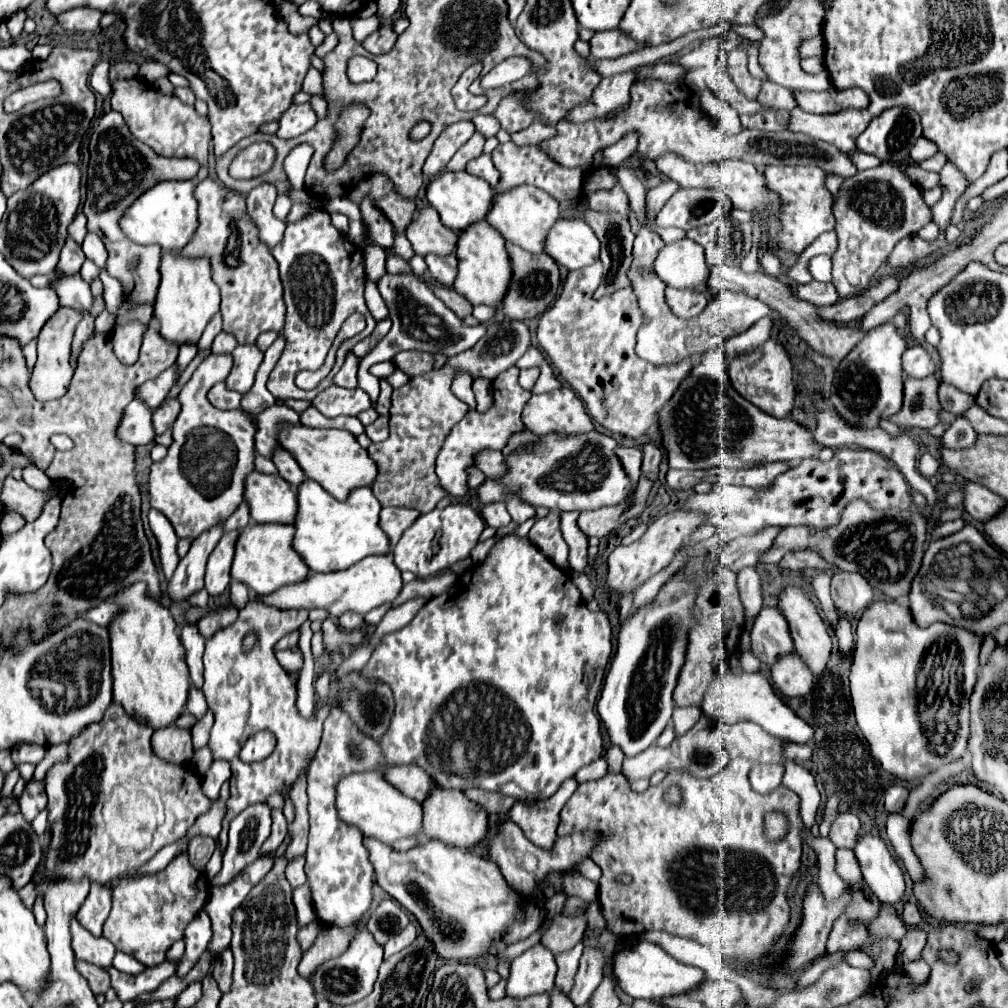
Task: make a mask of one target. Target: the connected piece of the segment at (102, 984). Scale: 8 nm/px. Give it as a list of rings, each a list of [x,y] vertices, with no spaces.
[[[76,960],[76,968],[82,976],[86,976],[90,988],[94,994],[100,994],[100,992],[106,992],[110,988],[110,974],[106,968],[100,968],[100,966],[94,966],[90,962],[84,962],[84,960]]]

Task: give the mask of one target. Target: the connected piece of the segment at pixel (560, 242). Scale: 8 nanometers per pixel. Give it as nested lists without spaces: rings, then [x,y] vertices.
[[[560,218],[546,240],[546,252],[564,268],[580,270],[600,260],[600,242],[584,220]]]

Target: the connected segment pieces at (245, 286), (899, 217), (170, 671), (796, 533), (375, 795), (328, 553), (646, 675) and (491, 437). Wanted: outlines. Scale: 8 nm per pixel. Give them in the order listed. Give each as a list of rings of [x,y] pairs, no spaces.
[[[206,178],[194,190],[198,202],[198,230],[194,238],[180,250],[184,256],[206,256],[216,264],[216,284],[222,292],[224,330],[234,334],[238,344],[254,344],[260,332],[284,328],[284,298],[278,264],[274,256],[256,244],[256,228],[248,220],[244,196],[220,186],[216,180]]]
[[[880,164],[846,178],[838,202],[834,202],[838,250],[832,258],[832,282],[840,298],[860,294],[868,288],[874,272],[888,258],[898,240],[914,236],[922,226],[932,222],[932,210],[922,200],[922,190],[910,182],[896,164]]]
[[[134,584],[132,588],[128,588],[128,592],[120,592],[120,596],[116,596],[116,602],[122,604],[124,610],[108,626],[112,640],[114,702],[120,704],[128,712],[128,716],[146,722],[154,730],[168,728],[186,712],[188,690],[190,690],[190,672],[184,660],[184,646],[180,642],[178,632],[174,632],[176,630],[174,618],[170,616],[168,608],[164,608],[160,602],[148,600],[148,596],[144,596],[144,584]]]
[[[852,500],[842,510],[840,522],[826,530],[810,530],[808,526],[788,526],[774,540],[772,548],[760,558],[762,564],[778,564],[786,552],[814,550],[826,562],[836,564],[844,572],[862,574],[880,594],[898,600],[910,594],[912,580],[920,570],[924,542],[928,536],[928,518],[912,510],[876,510],[866,500]]]
[[[356,772],[344,776],[336,786],[336,808],[346,824],[358,826],[364,836],[372,836],[384,844],[400,838],[422,838],[422,804],[404,796],[379,772]]]
[[[306,480],[298,486],[298,518],[294,548],[300,552],[312,572],[344,570],[350,564],[372,556],[390,554],[392,546],[380,528],[380,502],[370,488],[358,488],[346,502],[336,500],[318,482]]]
[[[676,576],[660,588],[650,606],[632,612],[622,622],[618,650],[606,674],[596,710],[610,742],[626,756],[636,756],[652,746],[672,718],[672,688],[676,686],[680,664],[684,664],[684,640],[688,638],[688,628],[692,628],[692,620],[696,618],[696,592],[698,588],[692,588],[684,576]]]
[[[508,368],[506,372],[498,374],[498,378],[492,382],[492,396],[494,396],[494,408],[484,412],[484,414],[476,414],[476,412],[468,412],[446,436],[438,458],[436,458],[436,474],[440,478],[440,484],[448,490],[450,496],[464,496],[468,492],[468,476],[466,476],[466,468],[470,464],[474,464],[474,454],[478,450],[484,448],[494,448],[494,450],[502,450],[504,444],[508,442],[510,434],[518,432],[524,428],[524,424],[520,422],[520,412],[522,406],[530,400],[530,392],[524,390],[518,384],[518,370]]]

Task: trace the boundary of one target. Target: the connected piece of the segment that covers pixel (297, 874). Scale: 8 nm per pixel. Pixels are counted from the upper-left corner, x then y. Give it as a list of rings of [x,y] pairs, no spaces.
[[[296,856],[296,858],[292,858],[292,860],[288,862],[288,866],[286,866],[286,878],[288,878],[288,882],[290,882],[294,888],[306,882],[304,856]]]

